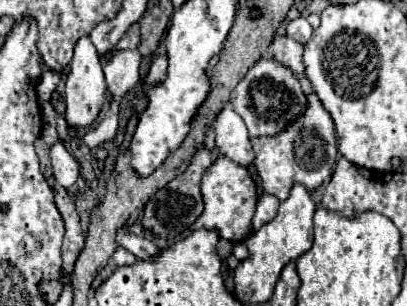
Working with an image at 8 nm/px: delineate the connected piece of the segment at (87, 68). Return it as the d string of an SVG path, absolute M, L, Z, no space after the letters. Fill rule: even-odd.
M81 37L75 45L75 55L71 61L71 75L67 75L67 111L65 111L65 121L73 127L87 127L93 125L99 117L99 111L107 99L107 83L103 77L101 69L101 59L91 43L89 37Z

